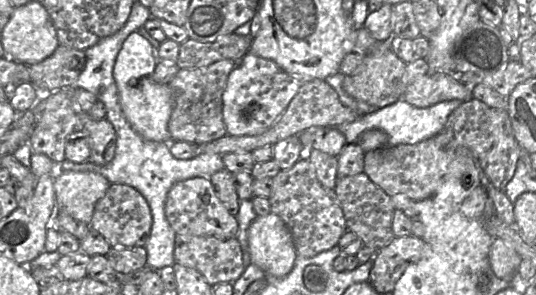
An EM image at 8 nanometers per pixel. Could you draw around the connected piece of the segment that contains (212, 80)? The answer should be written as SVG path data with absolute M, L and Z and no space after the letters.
M224 59L195 69L180 69L169 86L174 93L174 107L168 129L172 140L206 144L227 134L223 120L222 95L230 72L238 62Z

